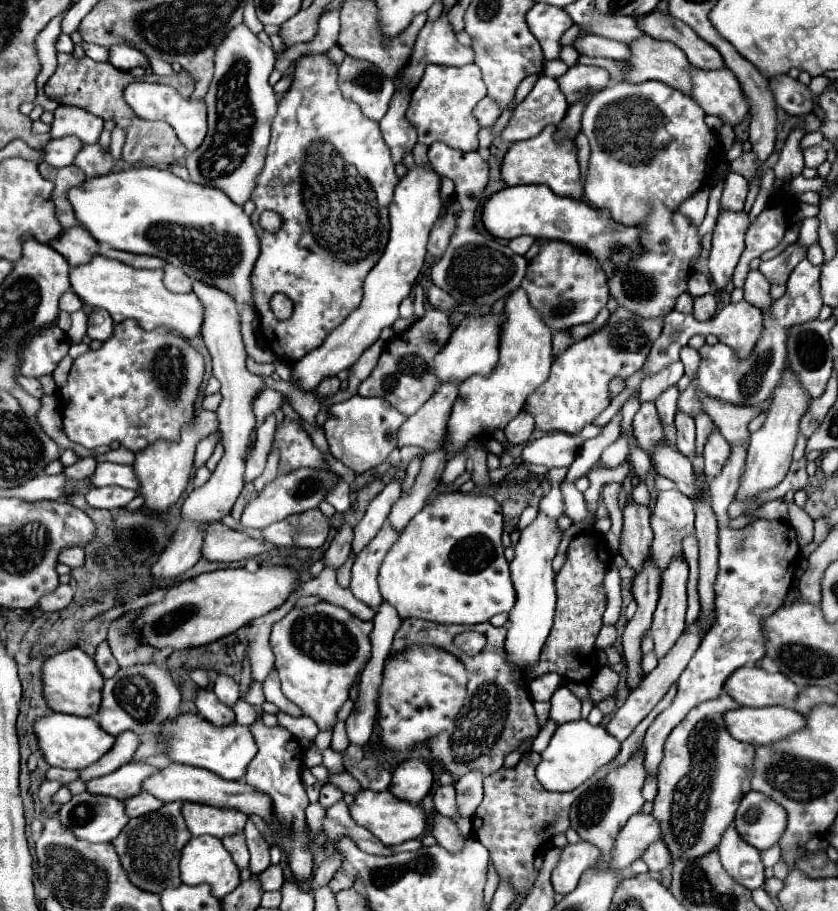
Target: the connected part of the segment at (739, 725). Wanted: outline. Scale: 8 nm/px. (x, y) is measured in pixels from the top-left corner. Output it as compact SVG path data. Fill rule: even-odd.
M738 707L724 713L728 733L750 745L766 745L778 741L804 727L804 717L788 707Z

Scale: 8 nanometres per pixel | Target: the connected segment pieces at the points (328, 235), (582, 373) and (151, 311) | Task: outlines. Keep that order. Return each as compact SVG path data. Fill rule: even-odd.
M324 53L302 57L296 63L292 87L278 103L266 163L250 197L256 205L250 219L260 239L260 257L252 271L254 307L260 320L260 339L280 361L296 363L306 353L320 347L330 331L360 305L364 295L362 283L388 243L388 205L396 183L398 175L392 157L388 157L388 145L384 145L378 123L364 117L356 103L342 97L336 83L336 67ZM266 209L284 217L282 229L274 235L258 227L260 211ZM272 293L284 293L294 301L290 319L276 319L268 305Z
M616 309L604 329L568 347L554 361L548 381L528 397L526 407L536 419L536 429L578 435L584 425L590 425L608 407L608 381L616 375L626 379L636 373L644 365L660 331L662 319L642 319L628 309L626 315L618 315Z
M100 253L92 257L92 261L72 267L70 269L70 285L72 291L90 307L106 309L114 323L124 319L136 319L142 329L154 329L160 325L170 327L178 335L192 339L200 335L202 325L202 303L194 293L178 295L164 287L162 283L164 271L162 269L134 269L116 259L108 259Z

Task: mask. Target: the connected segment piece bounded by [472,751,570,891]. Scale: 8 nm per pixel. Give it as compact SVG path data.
M524 753L520 763L512 769L500 769L484 779L484 799L472 817L472 835L490 851L490 859L500 877L508 877L516 891L532 889L536 879L534 859L538 849L556 833L570 827L568 809L570 793L546 791L534 775L540 755Z

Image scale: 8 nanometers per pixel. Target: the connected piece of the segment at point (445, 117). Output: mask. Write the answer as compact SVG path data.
M474 63L462 67L428 65L424 77L420 79L420 85L412 93L408 109L408 119L418 131L418 141L424 145L442 141L460 151L476 151L480 123L474 117L474 107L484 97L486 97L486 85L482 81L478 65Z

